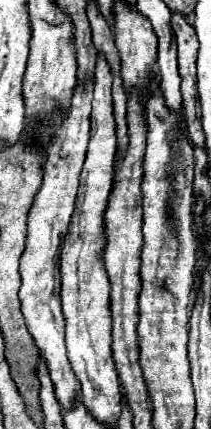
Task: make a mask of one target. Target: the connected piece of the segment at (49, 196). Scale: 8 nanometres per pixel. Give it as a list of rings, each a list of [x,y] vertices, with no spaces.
[[[93,82],[87,88],[75,88],[71,112],[59,128],[59,140],[55,140],[55,148],[47,152],[47,160],[43,164],[43,184],[35,196],[33,208],[29,212],[29,232],[27,246],[21,256],[21,308],[35,344],[41,350],[41,356],[47,364],[49,376],[55,386],[55,396],[63,410],[71,410],[75,404],[75,396],[79,394],[79,380],[75,378],[65,350],[65,318],[61,312],[61,278],[59,278],[59,256],[63,248],[63,236],[67,234],[67,226],[73,214],[75,194],[79,186],[79,172],[85,160],[87,144],[89,144],[89,114],[91,114],[91,96]]]

